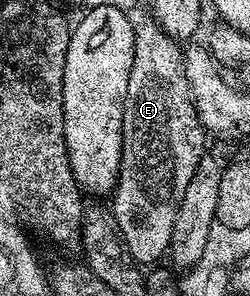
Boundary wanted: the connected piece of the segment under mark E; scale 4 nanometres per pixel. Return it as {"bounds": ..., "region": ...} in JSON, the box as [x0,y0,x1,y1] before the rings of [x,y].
{"bounds":[110,19,206,267],"region":[[[148,19],[145,25],[136,25],[134,35],[134,67],[130,67],[130,87],[126,91],[126,103],[124,104],[124,122],[122,123],[122,163],[120,164],[120,177],[116,180],[116,188],[110,194],[110,208],[112,218],[116,221],[116,227],[120,231],[120,236],[124,238],[124,245],[128,249],[128,254],[132,260],[141,267],[152,267],[161,256],[167,254],[170,235],[174,231],[174,218],[178,216],[178,207],[182,203],[182,195],[186,195],[186,186],[190,184],[190,178],[198,167],[201,157],[205,156],[204,137],[206,130],[200,123],[200,117],[196,113],[196,107],[192,103],[192,95],[188,92],[188,80],[184,74],[184,49],[181,42],[173,38],[163,30],[155,20]]]}

